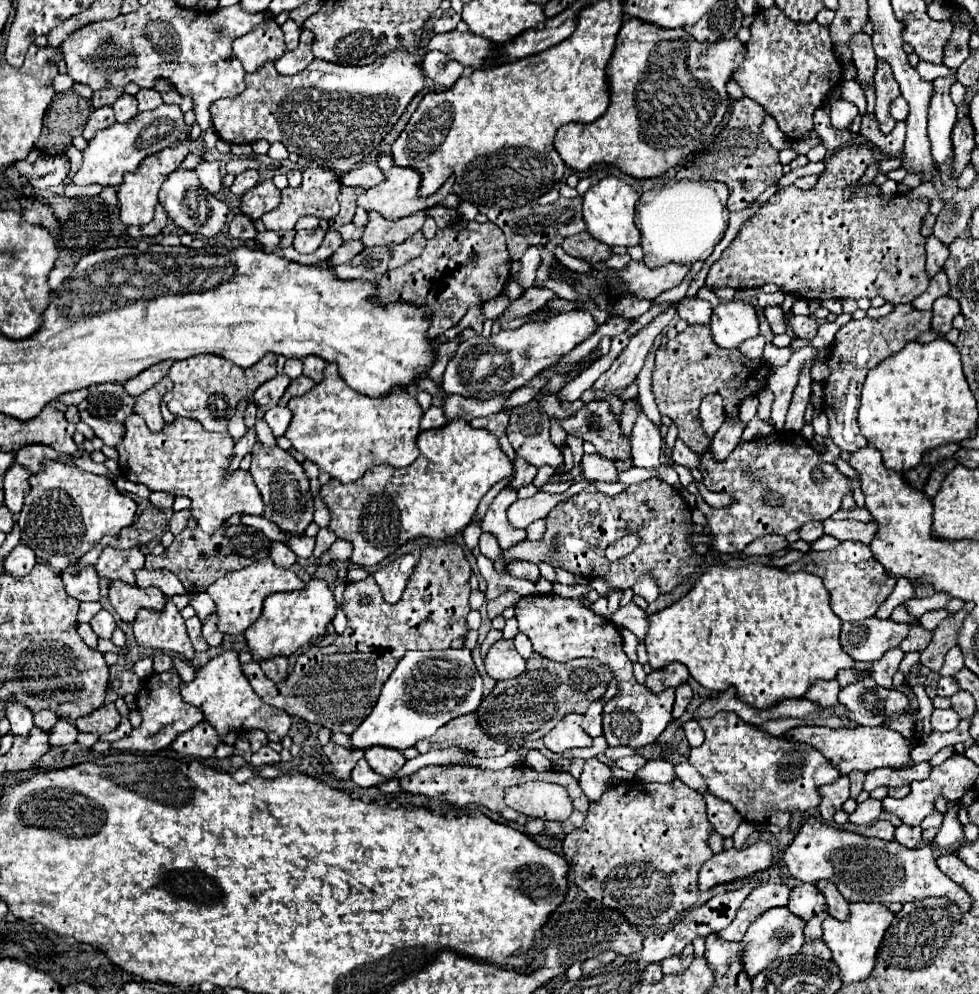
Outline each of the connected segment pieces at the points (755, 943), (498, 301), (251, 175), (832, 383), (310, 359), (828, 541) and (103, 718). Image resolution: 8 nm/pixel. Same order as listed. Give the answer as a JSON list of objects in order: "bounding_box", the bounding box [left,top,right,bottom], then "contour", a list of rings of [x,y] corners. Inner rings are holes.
[{"bounding_box":[743,906,807,978],"contour":[[[781,906],[781,908],[769,908],[767,912],[763,912],[749,926],[747,936],[743,940],[743,966],[747,968],[747,974],[753,978],[763,968],[767,968],[771,962],[797,954],[805,942],[805,934],[803,934],[805,926],[807,926],[807,922],[803,918],[791,914],[789,908]]]},{"bounding_box":[483,294,509,320],"contour":[[[503,294],[503,296],[497,296],[495,300],[489,300],[487,304],[483,304],[483,316],[485,320],[493,320],[497,318],[509,304],[509,298]]]},{"bounding_box":[231,170,257,196],"contour":[[[245,170],[239,176],[235,176],[235,182],[231,186],[231,192],[237,196],[243,196],[247,190],[251,190],[257,184],[257,170]]]},{"bounding_box":[823,304,933,452],"contour":[[[899,304],[893,308],[889,316],[877,320],[865,316],[863,320],[851,320],[849,324],[839,328],[839,332],[835,334],[835,342],[831,344],[831,352],[827,356],[827,366],[831,374],[823,382],[825,392],[823,410],[829,418],[829,436],[841,450],[855,452],[867,446],[867,438],[859,432],[857,426],[859,396],[867,370],[885,360],[887,356],[899,352],[909,340],[915,340],[923,332],[927,332],[931,328],[931,318],[933,314],[929,310],[917,310],[911,304]]]},{"bounding_box":[303,356,325,382],"contour":[[[307,356],[303,358],[303,374],[309,376],[311,380],[315,382],[321,382],[323,378],[323,368],[325,368],[325,362],[317,356]]]},{"bounding_box":[811,534,841,551],"contour":[[[824,534],[819,540],[811,544],[811,549],[815,551],[825,551],[833,549],[833,546],[841,544],[837,538],[829,536],[829,534]]]},{"bounding_box":[75,704,121,734],"contour":[[[103,704],[101,708],[97,708],[95,712],[81,716],[75,726],[79,732],[95,732],[95,734],[103,734],[103,732],[111,732],[117,728],[121,720],[121,714],[117,712],[115,704]]]}]

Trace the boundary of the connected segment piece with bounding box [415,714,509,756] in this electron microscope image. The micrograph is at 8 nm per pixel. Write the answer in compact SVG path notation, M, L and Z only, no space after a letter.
M465 714L465 716L451 720L449 724L441 726L435 736L415 744L419 752L443 750L449 746L461 746L461 748L473 750L477 756L501 756L509 748L507 744L493 742L489 736L483 736L475 720L475 714Z

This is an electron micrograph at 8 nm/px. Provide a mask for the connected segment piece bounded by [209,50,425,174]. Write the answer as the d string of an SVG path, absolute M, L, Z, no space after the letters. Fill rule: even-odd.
M399 50L383 60L375 60L369 66L341 66L333 62L313 60L303 72L295 76L281 76L271 62L247 76L247 88L235 98L223 98L211 104L213 128L221 140L231 144L247 144L255 140L283 142L289 152L295 152L323 168L331 168L339 174L353 170L365 156L385 138L399 116L405 112L411 98L423 90L423 72L419 64L419 50Z

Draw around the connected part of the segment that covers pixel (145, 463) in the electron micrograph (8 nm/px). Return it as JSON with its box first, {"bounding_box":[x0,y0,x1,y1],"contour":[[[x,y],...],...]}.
{"bounding_box":[117,414,263,532],"contour":[[[131,414],[123,424],[127,432],[123,442],[117,444],[123,476],[145,484],[151,492],[187,496],[191,500],[191,516],[203,532],[215,532],[235,512],[263,518],[263,500],[253,478],[251,484],[233,484],[235,474],[229,472],[233,440],[227,434],[207,432],[197,420],[181,416],[177,416],[175,422],[165,424],[159,432],[151,432],[137,414]]]}

